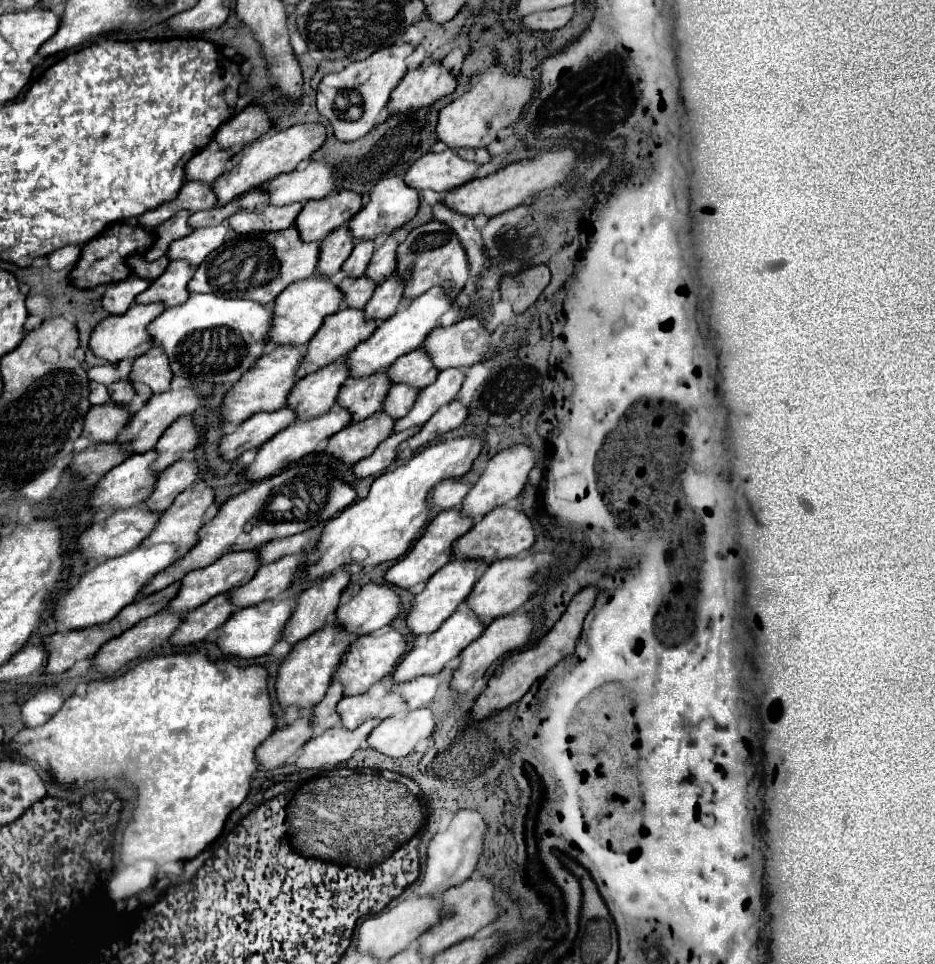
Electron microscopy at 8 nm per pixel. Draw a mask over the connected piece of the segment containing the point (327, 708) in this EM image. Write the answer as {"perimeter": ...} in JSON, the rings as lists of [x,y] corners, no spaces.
{"perimeter":[[[332,681],[326,697],[312,711],[312,715],[314,715],[312,721],[316,723],[318,731],[326,731],[330,727],[340,725],[340,715],[336,711],[336,705],[342,697],[344,697],[344,685],[338,683],[338,681]]]}

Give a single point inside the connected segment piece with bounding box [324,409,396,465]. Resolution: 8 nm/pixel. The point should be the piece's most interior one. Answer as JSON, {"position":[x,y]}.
{"position":[358,440]}

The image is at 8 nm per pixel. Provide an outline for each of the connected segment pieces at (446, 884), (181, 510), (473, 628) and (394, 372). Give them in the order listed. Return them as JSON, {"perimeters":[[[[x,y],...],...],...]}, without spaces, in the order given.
{"perimeters":[[[[476,807],[458,811],[450,827],[432,837],[428,845],[426,879],[416,887],[416,895],[442,895],[446,889],[470,879],[470,875],[474,873],[480,861],[480,855],[484,853],[486,831],[488,831],[488,823],[484,821],[484,815]]],[[[204,481],[188,487],[176,501],[160,515],[156,531],[144,539],[142,547],[150,547],[156,543],[176,543],[178,553],[186,555],[196,543],[198,533],[204,525],[202,517],[206,509],[214,503],[214,489]]],[[[466,603],[458,605],[458,609],[452,613],[452,617],[446,619],[446,621],[440,625],[438,631],[430,633],[430,635],[424,639],[424,643],[420,641],[412,651],[406,653],[406,657],[402,659],[402,663],[394,669],[392,679],[394,679],[396,683],[404,683],[404,681],[410,681],[410,679],[420,677],[420,675],[436,675],[436,673],[440,673],[440,671],[444,669],[444,665],[446,665],[450,659],[458,657],[460,651],[464,651],[474,639],[478,639],[478,635],[484,633],[484,627],[486,627],[486,625],[482,625],[480,619],[476,619],[476,615],[472,615],[472,611],[468,611],[468,605],[466,605]]],[[[416,349],[396,359],[396,363],[388,367],[388,377],[392,383],[408,383],[412,387],[424,389],[436,381],[438,369],[424,349]]]]}

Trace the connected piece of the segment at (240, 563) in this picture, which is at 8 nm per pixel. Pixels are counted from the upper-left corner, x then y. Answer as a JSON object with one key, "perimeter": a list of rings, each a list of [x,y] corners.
{"perimeter":[[[230,551],[230,553],[222,555],[220,559],[216,559],[214,563],[210,563],[208,567],[190,571],[182,579],[180,593],[176,595],[176,599],[168,607],[172,611],[192,611],[192,609],[200,607],[202,603],[206,603],[210,597],[220,595],[220,593],[226,593],[230,589],[236,589],[236,587],[248,583],[256,575],[258,569],[260,569],[260,555],[256,551]]]}

